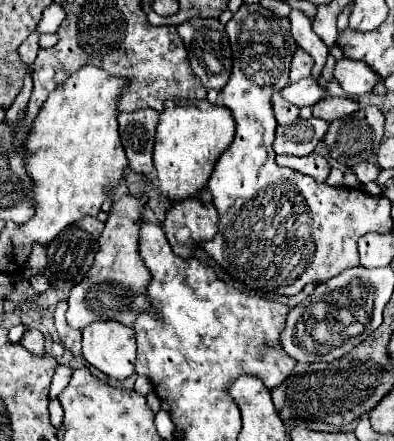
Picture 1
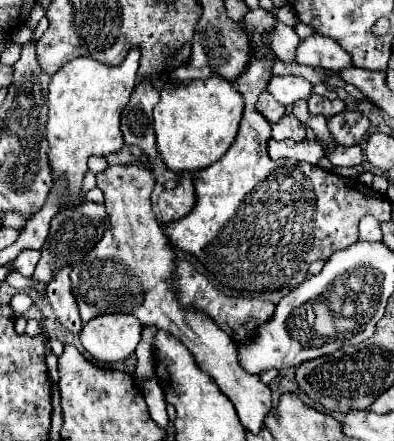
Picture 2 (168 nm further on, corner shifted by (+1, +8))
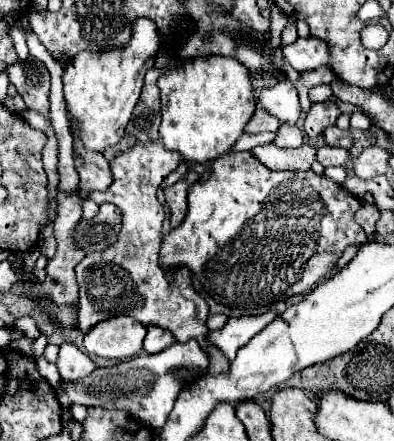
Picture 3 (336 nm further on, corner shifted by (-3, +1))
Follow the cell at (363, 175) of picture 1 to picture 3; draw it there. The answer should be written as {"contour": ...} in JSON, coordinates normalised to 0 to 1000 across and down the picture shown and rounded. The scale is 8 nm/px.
{"contour":[[[812,333],[802,342],[802,361],[812,374],[838,379],[838,374],[878,374],[888,365],[888,347],[878,338],[858,338],[858,333]]]}

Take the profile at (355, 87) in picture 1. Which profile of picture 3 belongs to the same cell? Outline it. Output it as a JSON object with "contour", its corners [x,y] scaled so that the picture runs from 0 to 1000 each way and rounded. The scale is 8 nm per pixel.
{"contour":[[[756,84],[741,102],[726,102],[716,116],[726,138],[761,166],[822,152],[838,134],[832,98],[802,84]]]}

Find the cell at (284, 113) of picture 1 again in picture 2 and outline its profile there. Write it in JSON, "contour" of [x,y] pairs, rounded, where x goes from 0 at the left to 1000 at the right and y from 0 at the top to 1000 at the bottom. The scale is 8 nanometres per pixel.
{"contour":[[[670,204],[665,213],[660,213],[660,222],[655,222],[655,231],[650,231],[650,249],[685,277],[685,281],[695,281],[695,277],[706,277],[716,263],[721,263],[721,240],[716,236],[701,236],[701,227],[690,227],[690,218],[680,218],[680,209]]]}

